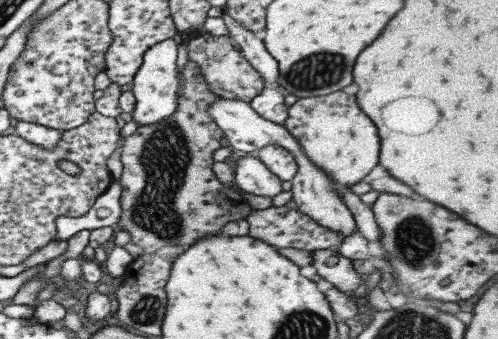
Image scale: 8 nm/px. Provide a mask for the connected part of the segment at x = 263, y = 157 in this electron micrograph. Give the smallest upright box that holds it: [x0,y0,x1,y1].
[255,144,298,182]

